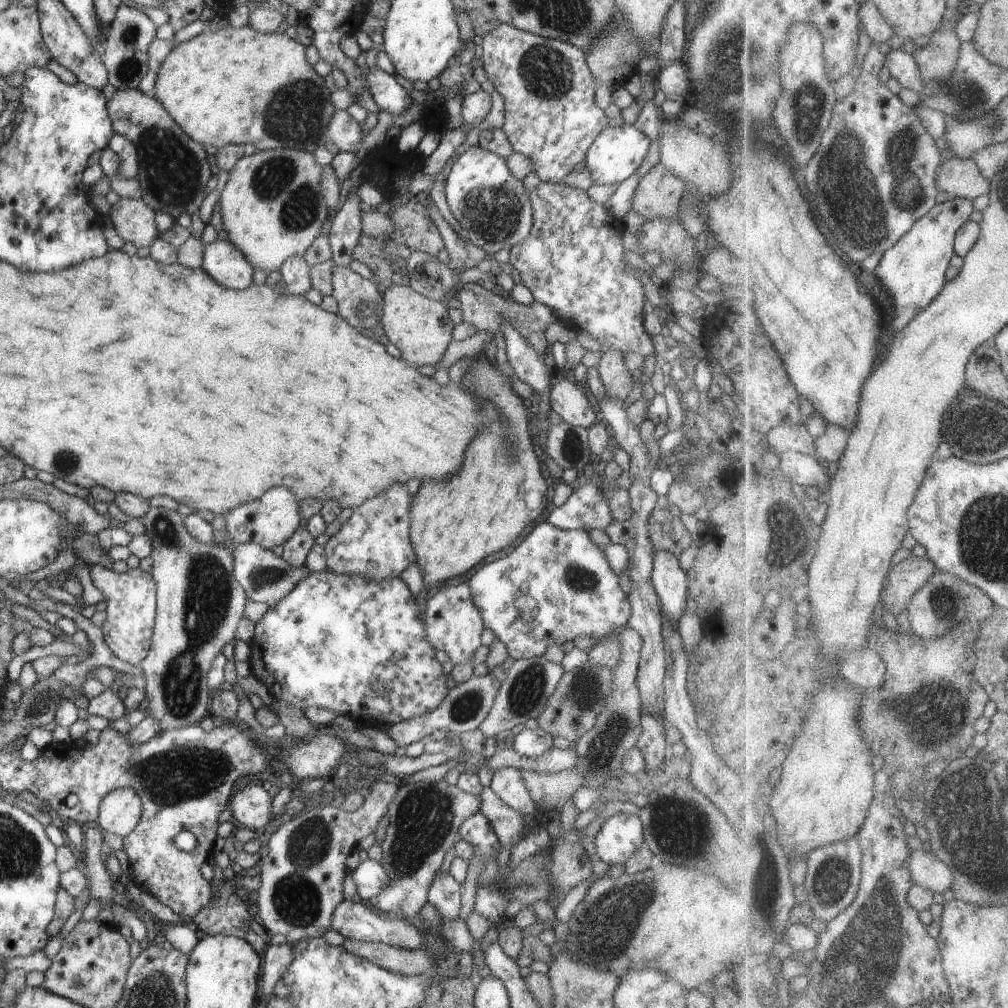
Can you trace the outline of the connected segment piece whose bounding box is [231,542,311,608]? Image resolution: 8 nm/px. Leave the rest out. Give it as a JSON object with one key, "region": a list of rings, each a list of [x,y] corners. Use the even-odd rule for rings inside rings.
{"region":[[[253,542],[234,543],[233,554],[233,575],[246,593],[247,600],[252,602],[264,602],[269,608],[282,600],[308,573],[306,567],[294,568],[282,557],[274,555],[274,552],[262,548]]]}

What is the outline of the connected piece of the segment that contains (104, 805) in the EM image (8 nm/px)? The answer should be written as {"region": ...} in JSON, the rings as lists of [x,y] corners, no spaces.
{"region":[[[120,787],[102,798],[98,824],[105,832],[125,837],[138,824],[143,806],[141,798],[132,787]]]}

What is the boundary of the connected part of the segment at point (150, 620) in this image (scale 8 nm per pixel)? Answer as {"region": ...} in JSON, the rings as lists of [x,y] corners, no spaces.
{"region":[[[89,565],[92,584],[105,597],[106,620],[101,630],[108,648],[122,662],[138,666],[146,658],[157,613],[157,588],[153,576],[140,568],[128,569],[123,574],[108,570],[101,565]]]}

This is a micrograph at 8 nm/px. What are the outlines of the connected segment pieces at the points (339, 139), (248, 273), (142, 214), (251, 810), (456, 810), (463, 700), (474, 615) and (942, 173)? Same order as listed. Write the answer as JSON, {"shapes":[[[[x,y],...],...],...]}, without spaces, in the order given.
{"shapes":[[[[346,110],[336,112],[331,116],[327,128],[328,144],[334,151],[351,151],[358,153],[362,141],[360,123],[353,119]]],[[[216,239],[205,245],[201,269],[220,286],[241,291],[252,283],[254,268],[230,241]]],[[[120,197],[111,206],[105,222],[111,222],[118,236],[125,242],[132,242],[137,248],[150,246],[159,236],[154,222],[155,210],[144,200]]],[[[247,783],[245,789],[231,796],[228,805],[232,816],[246,829],[256,831],[274,818],[267,786]]],[[[444,779],[400,786],[387,812],[389,825],[379,860],[391,879],[377,894],[378,898],[369,898],[366,903],[381,914],[418,921],[420,909],[428,900],[429,886],[446,852],[459,839],[457,830],[464,820],[479,811],[480,803],[479,795],[465,793]]],[[[488,673],[483,677],[473,676],[470,680],[450,689],[446,698],[433,712],[426,713],[417,719],[400,721],[395,725],[390,725],[386,733],[394,740],[396,746],[402,752],[412,742],[428,740],[429,735],[435,730],[444,730],[449,735],[456,735],[457,737],[462,732],[476,730],[491,709],[500,685],[501,680],[492,675],[492,673]]],[[[468,584],[441,588],[440,592],[423,595],[421,597],[424,621],[428,640],[435,650],[444,650],[451,658],[452,663],[467,661],[473,652],[481,646],[480,636],[484,632],[484,623],[481,612],[475,607]]],[[[952,157],[945,160],[938,171],[938,184],[941,191],[950,194],[951,199],[976,200],[982,194],[991,194],[993,181],[987,179],[974,160]]]]}

